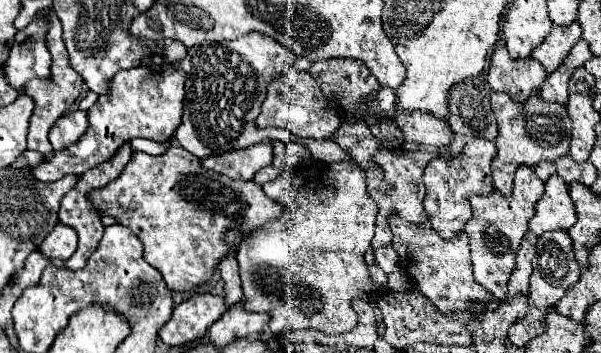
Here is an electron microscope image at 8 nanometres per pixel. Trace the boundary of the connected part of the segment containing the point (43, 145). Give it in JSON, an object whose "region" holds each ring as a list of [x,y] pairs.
{"region":[[[50,18],[50,32],[48,32],[48,50],[52,54],[52,76],[50,80],[30,80],[26,83],[26,94],[34,98],[34,114],[30,118],[30,132],[28,132],[28,150],[42,152],[46,156],[52,156],[52,144],[48,140],[48,132],[52,124],[68,112],[68,108],[78,100],[82,92],[82,78],[74,72],[68,60],[68,52],[62,40],[62,30],[60,30],[60,20]]]}

